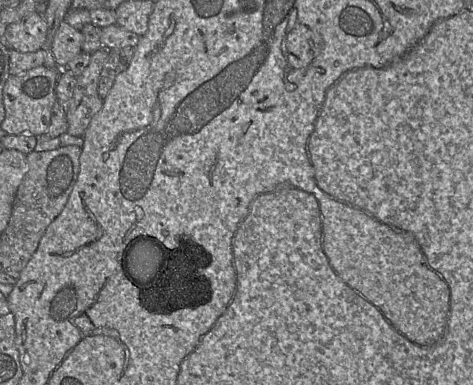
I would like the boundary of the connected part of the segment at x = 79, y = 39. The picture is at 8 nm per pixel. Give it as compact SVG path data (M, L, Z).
M63 20L51 45L57 67L65 69L68 62L82 52L83 41L83 34Z

